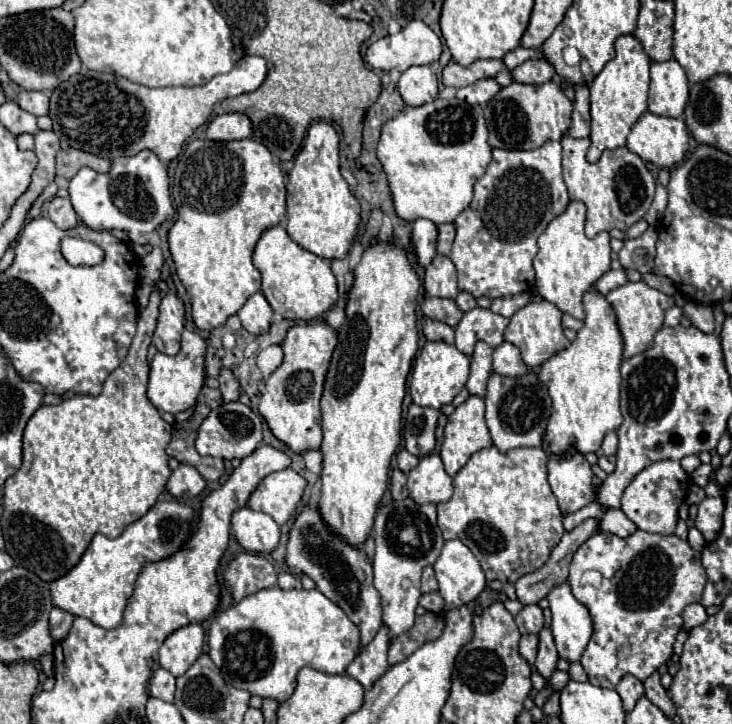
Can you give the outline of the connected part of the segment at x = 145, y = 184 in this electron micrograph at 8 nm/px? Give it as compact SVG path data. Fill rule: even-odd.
M143 150L131 158L115 158L111 170L105 174L81 168L69 182L69 196L83 224L93 230L125 230L129 240L137 244L147 244L147 234L175 214L169 196L167 166L151 150Z

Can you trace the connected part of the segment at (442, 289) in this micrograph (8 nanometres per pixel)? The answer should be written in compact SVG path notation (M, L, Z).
M435 256L433 262L425 268L423 276L423 288L429 296L437 298L451 298L455 300L459 290L457 290L457 272L453 262L447 256Z

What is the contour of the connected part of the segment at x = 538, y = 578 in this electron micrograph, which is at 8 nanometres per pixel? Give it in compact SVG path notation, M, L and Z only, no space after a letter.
M589 518L581 526L577 526L571 532L565 532L561 542L553 548L549 560L537 568L531 574L525 574L523 578L517 580L517 598L521 604L537 604L543 600L553 586L559 586L561 582L567 580L567 570L569 562L575 554L575 550L595 532L597 520Z

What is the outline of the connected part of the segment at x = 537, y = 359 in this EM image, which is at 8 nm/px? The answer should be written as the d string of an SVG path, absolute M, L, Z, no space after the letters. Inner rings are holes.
M543 300L543 302L529 302L527 306L523 306L521 310L517 310L511 316L509 326L505 328L505 340L521 350L523 362L529 368L539 368L541 362L549 360L553 354L557 354L557 352L565 350L565 346L569 346L569 340L565 338L563 328L561 328L561 314L563 312L555 304Z

